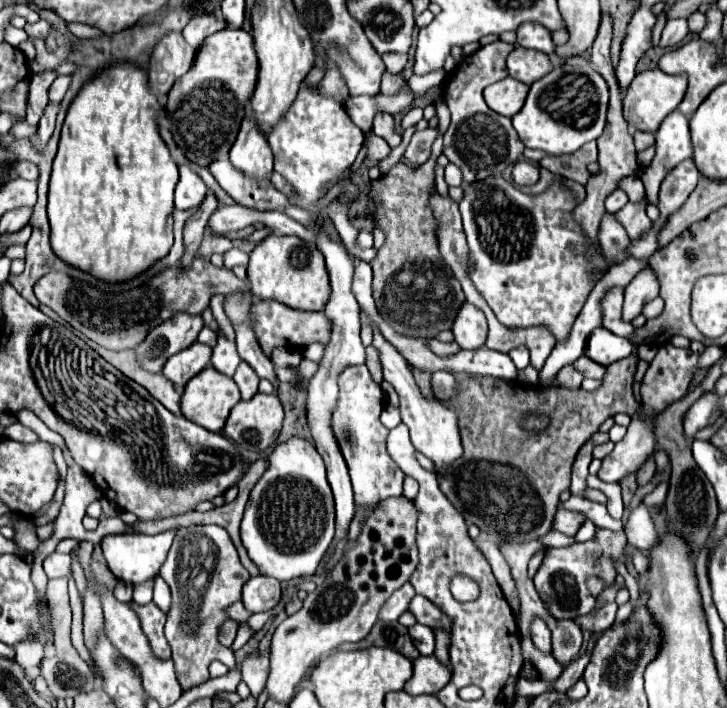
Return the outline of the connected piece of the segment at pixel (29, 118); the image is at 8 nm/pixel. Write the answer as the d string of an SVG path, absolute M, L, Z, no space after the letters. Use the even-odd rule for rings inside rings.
M44 72L38 76L30 78L30 86L28 86L28 106L26 106L26 122L28 124L38 124L46 104L48 104L48 88L50 84L56 80L56 72Z

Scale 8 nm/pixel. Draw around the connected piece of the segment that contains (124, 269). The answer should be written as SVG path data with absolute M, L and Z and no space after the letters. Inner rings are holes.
M120 62L114 64L110 70L98 74L94 80L84 84L84 88L78 92L74 98L72 106L68 108L62 136L60 136L60 146L58 154L54 158L54 168L52 168L52 178L50 178L50 192L48 192L48 220L50 220L50 244L52 250L56 250L56 256L70 264L72 268L78 268L82 272L92 274L94 278L102 282L126 282L136 278L138 274L146 272L152 264L158 260L166 258L170 248L172 248L172 210L174 210L174 188L178 184L178 166L170 158L170 152L164 144L164 140L158 134L158 124L156 124L156 114L160 112L158 100L148 92L146 88L146 72L140 70L134 64Z

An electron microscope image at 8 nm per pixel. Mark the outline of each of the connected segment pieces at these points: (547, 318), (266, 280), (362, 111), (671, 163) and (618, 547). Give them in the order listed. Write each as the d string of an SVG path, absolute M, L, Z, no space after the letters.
M488 176L488 180L466 184L464 196L458 202L470 248L470 260L474 262L474 270L468 270L468 278L484 296L496 318L508 328L528 328L542 324L550 328L558 340L568 336L590 290L594 288L591 273L595 269L607 273L612 266L608 264L601 245L589 245L576 220L572 220L572 208L576 208L578 202L564 186L564 180L566 178L562 176L554 176L554 182L542 194L530 196L514 188L502 176Z
M270 234L256 244L256 248L250 252L248 282L258 300L276 300L296 310L322 310L330 296L324 256L312 242L304 242L296 236Z
M406 84L396 96L384 96L382 92L376 96L356 96L346 102L346 112L360 130L370 130L376 112L388 112L392 116L404 112L412 104L410 86Z
M674 110L670 116L664 118L662 126L656 132L656 156L650 162L648 168L642 168L638 172L640 180L644 182L646 196L650 204L656 204L658 200L658 188L664 176L682 160L692 156L692 140L690 140L690 128L688 118Z
M596 528L594 540L582 542L582 544L570 544L564 548L548 548L542 566L538 568L534 576L534 586L544 600L544 606L556 620L574 620L582 614L590 614L596 606L596 600L586 588L588 576L602 576L608 580L608 584L614 582L616 568L614 568L614 556L618 556L618 562L628 560L628 554L624 552L626 546L626 534L624 530L612 532L606 528Z

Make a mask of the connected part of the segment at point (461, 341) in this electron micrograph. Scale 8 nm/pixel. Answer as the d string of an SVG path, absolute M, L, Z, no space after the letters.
M464 302L452 324L452 334L456 344L464 350L482 348L486 342L486 332L488 332L488 324L484 312L474 304Z

